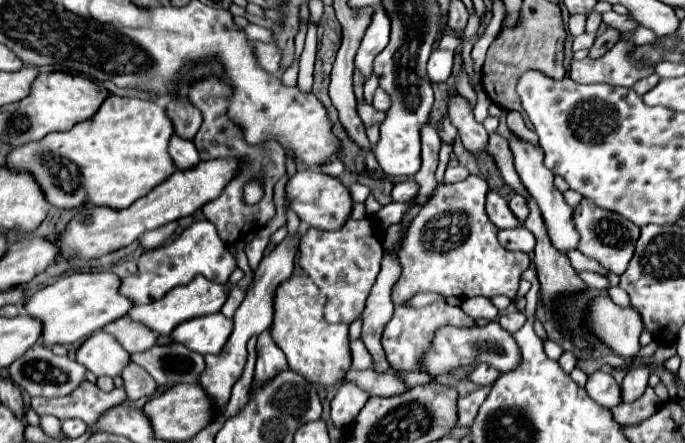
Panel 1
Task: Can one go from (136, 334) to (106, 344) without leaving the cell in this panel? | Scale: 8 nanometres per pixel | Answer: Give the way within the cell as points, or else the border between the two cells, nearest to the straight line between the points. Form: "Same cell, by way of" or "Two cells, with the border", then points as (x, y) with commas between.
Two cells, with the border (103, 330), (112, 334), (119, 341), (119, 344), (131, 355)

